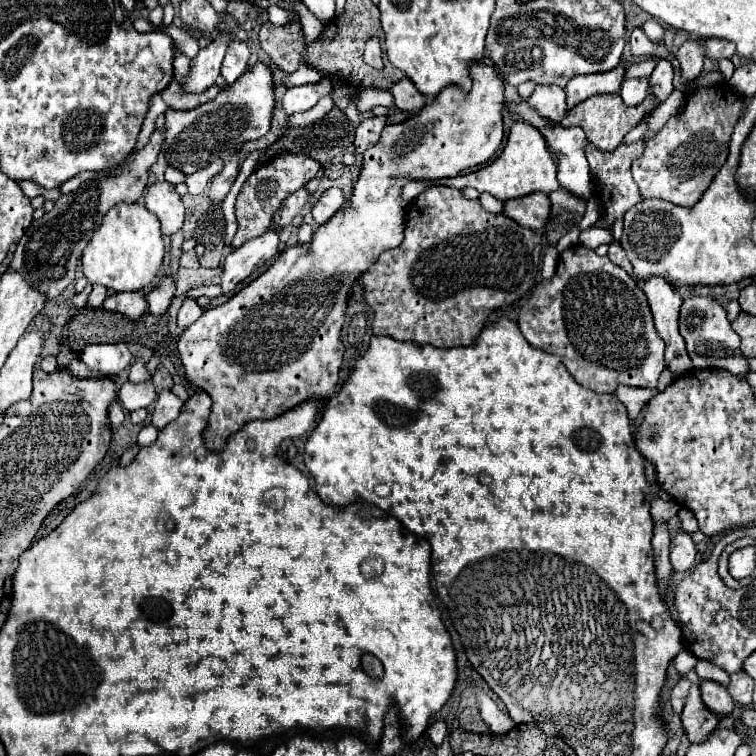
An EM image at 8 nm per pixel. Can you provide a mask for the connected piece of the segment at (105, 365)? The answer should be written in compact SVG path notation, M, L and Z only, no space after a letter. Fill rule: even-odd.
M125 343L111 345L87 345L81 353L81 361L91 369L105 375L117 375L129 367L133 355Z

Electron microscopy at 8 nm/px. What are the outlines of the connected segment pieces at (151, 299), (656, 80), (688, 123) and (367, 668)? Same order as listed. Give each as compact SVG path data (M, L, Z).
M173 277L161 279L159 285L149 295L145 295L145 299L149 303L149 311L153 315L165 315L173 295L175 295L175 279Z
M667 59L657 61L657 67L653 69L653 73L649 77L649 85L651 85L653 95L659 101L665 101L671 95L671 91L673 91L673 73L675 73L673 65Z
M729 85L697 89L687 99L683 111L673 115L665 127L645 143L643 155L631 165L643 199L667 199L673 205L693 207L727 159L729 139L741 109L743 95Z
M363 655L361 657L361 667L369 677L383 677L383 667L373 655Z

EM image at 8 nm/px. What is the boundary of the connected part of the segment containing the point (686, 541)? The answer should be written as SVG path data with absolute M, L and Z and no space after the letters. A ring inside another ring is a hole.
M679 531L673 539L671 539L671 565L675 571L689 571L695 563L695 543L691 539L689 533Z

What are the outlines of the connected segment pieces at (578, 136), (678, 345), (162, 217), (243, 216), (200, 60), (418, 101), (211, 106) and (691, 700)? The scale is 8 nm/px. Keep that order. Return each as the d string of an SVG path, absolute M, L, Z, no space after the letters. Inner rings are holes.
M525 101L517 103L517 107L513 107L511 111L517 115L517 119L523 119L523 121L531 123L533 127L537 127L537 129L545 135L545 139L547 139L547 143L549 143L549 149L557 153L557 157L559 157L557 179L559 179L561 189L569 191L571 195L575 195L575 197L579 197L579 199L591 199L593 189L591 189L589 163L587 163L587 159L585 159L585 145L587 145L587 139L585 139L583 129L581 129L581 127L569 127L569 129L565 129L565 127L561 127L559 123L551 123L549 119L543 119L543 117L539 117L533 109L529 109L529 105L527 105Z
M651 277L645 281L643 291L647 295L657 333L665 341L665 363L669 371L681 373L689 371L691 365L683 365L683 339L679 333L679 293L661 277Z
M157 181L149 185L145 191L145 207L161 221L163 235L173 235L183 227L185 207L171 183Z
M301 153L279 155L277 159L265 163L265 167L257 167L247 177L247 181L243 183L243 189L241 189L239 197L237 197L235 215L237 215L237 221L239 221L239 229L237 229L237 235L233 239L233 249L241 247L243 243L247 243L253 237L263 235L271 227L273 215L277 213L277 209L283 203L283 199L287 199L299 187L309 183L317 175L319 169L321 169L321 165L317 161L313 161L313 157L301 155Z
M219 35L205 51L199 51L199 55L191 61L191 71L181 83L183 93L203 93L215 85L229 41L231 39L227 35Z
M401 79L397 85L391 87L393 99L395 99L395 107L403 109L403 111L419 111L427 99L417 91L417 87L413 85L411 79Z
M257 63L255 67L245 71L233 85L227 85L213 101L191 111L169 109L165 113L165 161L185 175L191 175L213 163L221 153L263 137L271 125L273 103L271 71L263 63Z
M691 685L689 697L687 697L683 713L681 713L681 721L683 721L683 729L691 743L701 743L715 731L719 719L713 711L709 711L705 707L699 685Z

